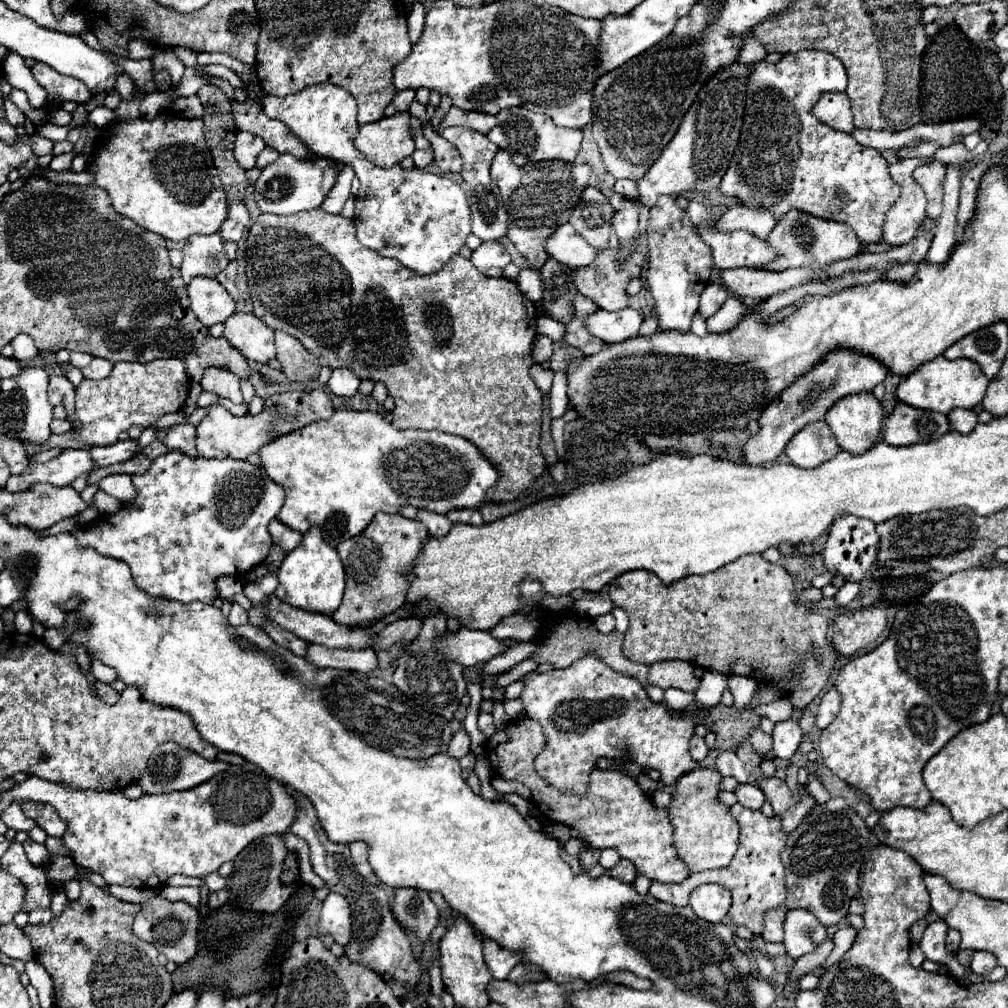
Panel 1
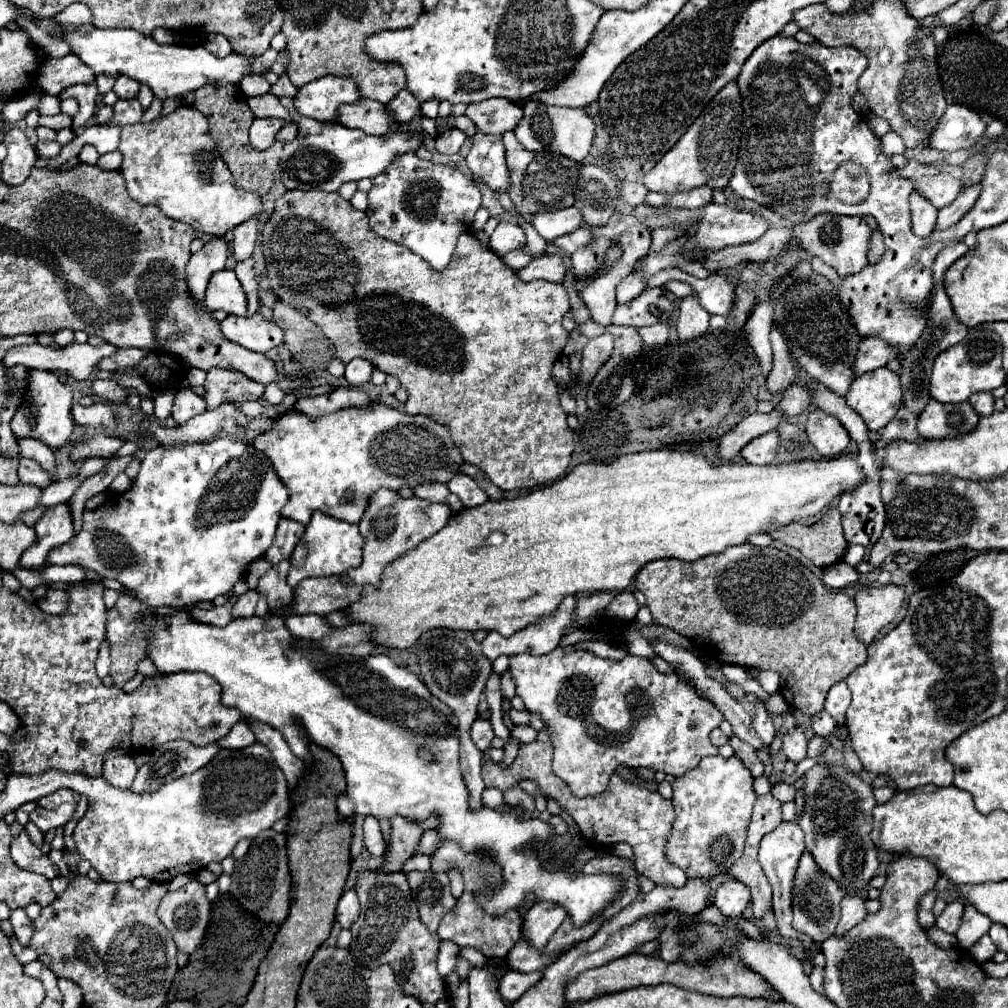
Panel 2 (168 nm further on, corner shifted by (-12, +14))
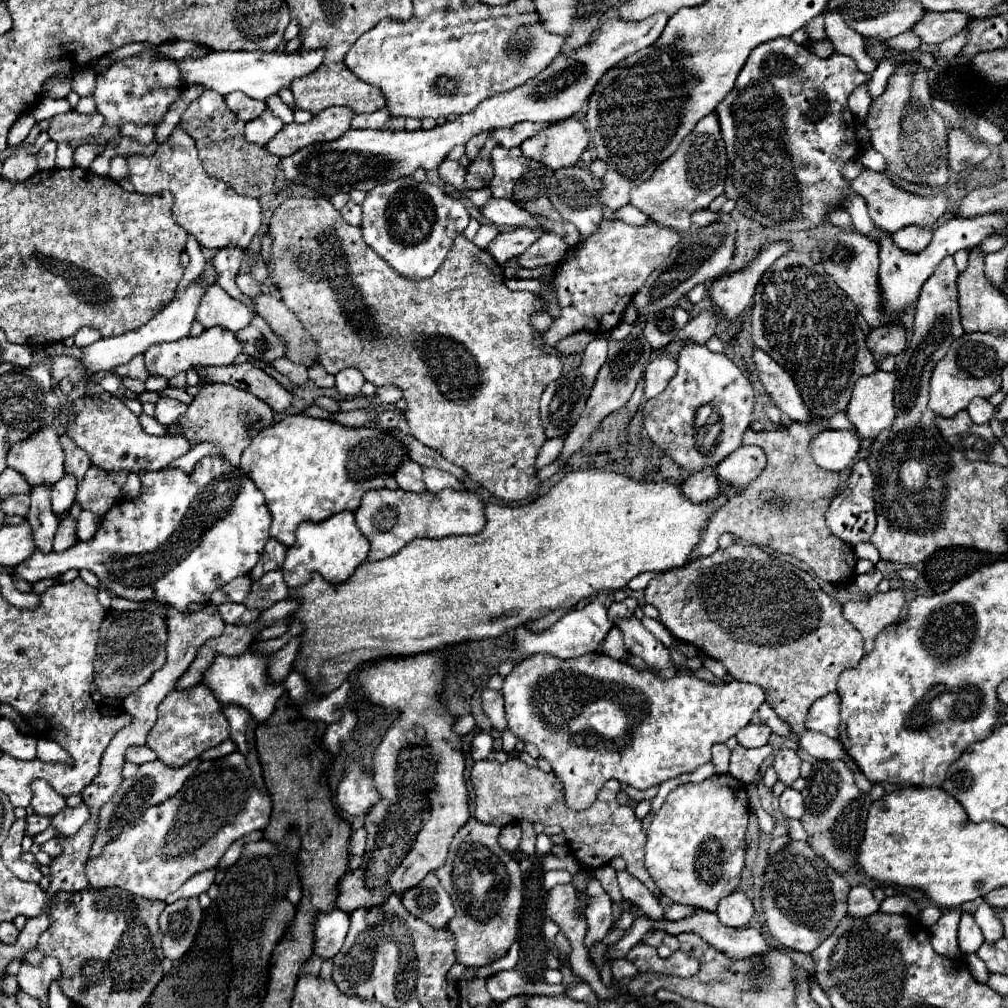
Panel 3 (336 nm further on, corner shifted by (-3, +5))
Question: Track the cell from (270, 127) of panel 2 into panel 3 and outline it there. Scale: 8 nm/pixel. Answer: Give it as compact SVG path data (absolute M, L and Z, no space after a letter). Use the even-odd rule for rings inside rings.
M265 111L259 119L253 119L245 125L245 141L255 143L259 147L265 147L271 137L277 135L277 131L283 127L283 123L273 117L269 111Z

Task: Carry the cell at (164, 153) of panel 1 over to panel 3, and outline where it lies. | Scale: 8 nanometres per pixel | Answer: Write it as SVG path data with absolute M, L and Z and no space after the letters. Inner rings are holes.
M177 125L173 129L173 133L169 135L167 141L159 143L157 151L153 155L129 155L125 157L127 165L129 165L129 181L133 185L133 189L141 195L151 195L151 193L159 193L159 191L169 191L173 193L173 219L177 225L185 227L185 231L189 235L193 235L201 247L207 249L221 249L221 247L241 247L247 249L247 245L251 243L253 235L257 233L259 225L261 225L261 207L257 199L249 199L243 197L239 193L235 193L227 183L213 179L205 173L199 157L197 157L197 147L195 141L191 139L191 135L187 135L183 131L181 125Z

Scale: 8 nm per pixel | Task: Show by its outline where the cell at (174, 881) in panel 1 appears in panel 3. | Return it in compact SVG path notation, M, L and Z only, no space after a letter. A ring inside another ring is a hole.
M215 869L197 873L197 875L193 875L189 881L185 881L173 895L169 895L169 897L167 897L167 903L173 903L173 901L179 899L179 897L197 897L197 895L205 893L213 881L215 881Z

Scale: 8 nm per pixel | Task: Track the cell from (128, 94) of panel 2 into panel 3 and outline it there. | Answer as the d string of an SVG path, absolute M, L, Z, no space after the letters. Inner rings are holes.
M153 51L115 61L103 73L103 77L97 77L97 89L93 93L93 99L97 103L97 111L105 117L107 125L115 127L127 121L133 123L153 121L157 125L167 113L169 105L179 97L179 93L181 87L175 61L165 59L159 51Z

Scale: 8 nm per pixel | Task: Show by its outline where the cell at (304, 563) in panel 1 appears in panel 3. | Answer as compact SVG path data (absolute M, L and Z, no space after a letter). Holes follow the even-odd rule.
M341 511L339 515L325 519L321 523L305 521L297 529L297 541L287 549L285 567L285 583L287 587L299 587L311 579L311 573L317 571L323 579L331 583L347 581L355 569L365 561L369 551L369 541L361 535L355 525L355 517L351 511Z

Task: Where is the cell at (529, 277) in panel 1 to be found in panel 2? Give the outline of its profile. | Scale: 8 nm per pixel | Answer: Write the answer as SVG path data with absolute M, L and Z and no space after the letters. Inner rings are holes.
M554 254L554 256L540 256L540 258L534 258L528 266L524 266L524 270L518 270L518 276L524 280L524 282L530 282L530 280L548 280L548 282L562 282L564 280L564 274L566 274L566 268L564 268L564 262L562 262L562 256Z

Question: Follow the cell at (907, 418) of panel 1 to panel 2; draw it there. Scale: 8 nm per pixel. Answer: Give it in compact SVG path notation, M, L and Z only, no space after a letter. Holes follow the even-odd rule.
M930 400L918 420L918 432L924 438L958 438L976 430L980 416L970 406L970 402L960 404L942 404Z

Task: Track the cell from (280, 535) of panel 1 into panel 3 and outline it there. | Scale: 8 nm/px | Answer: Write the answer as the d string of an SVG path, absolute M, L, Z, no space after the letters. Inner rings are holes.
M269 537L269 541L267 541L267 545L265 545L263 555L261 555L259 563L251 569L249 577L251 577L251 579L259 579L259 577L261 577L261 575L265 575L267 571L281 569L283 561L285 561L285 551L287 551L287 547L285 547L283 543L279 543L277 539Z

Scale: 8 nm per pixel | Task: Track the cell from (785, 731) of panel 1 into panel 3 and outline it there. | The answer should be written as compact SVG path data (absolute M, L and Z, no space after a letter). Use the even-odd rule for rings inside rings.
M779 749L773 759L773 767L779 775L779 781L783 781L787 787L799 777L801 757L793 749Z

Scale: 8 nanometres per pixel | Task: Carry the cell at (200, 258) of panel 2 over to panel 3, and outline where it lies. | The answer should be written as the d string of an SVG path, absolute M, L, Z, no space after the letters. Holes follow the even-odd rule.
M199 277L199 279L195 279L185 291L177 293L177 295L171 299L171 303L169 303L167 307L163 307L163 309L155 315L155 319L151 319L147 325L143 325L143 327L135 329L135 331L123 333L123 335L119 335L119 337L99 339L97 343L85 347L85 349L83 349L83 357L79 359L79 369L81 369L87 377L91 377L91 375L95 375L95 373L99 373L99 371L109 371L109 369L113 369L113 367L117 367L117 365L127 363L127 361L133 359L135 355L145 353L151 345L165 343L165 341L179 341L179 339L183 339L183 337L189 337L191 323L195 321L197 307L199 307L199 303L201 303L201 297L203 297L205 289L207 289L205 281Z

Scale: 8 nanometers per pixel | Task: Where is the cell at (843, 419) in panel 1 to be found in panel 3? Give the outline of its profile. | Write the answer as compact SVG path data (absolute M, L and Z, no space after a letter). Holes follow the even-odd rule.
M877 369L871 375L863 375L853 385L853 395L847 405L847 417L855 425L859 437L875 439L881 431L891 427L895 419L893 389L895 373Z

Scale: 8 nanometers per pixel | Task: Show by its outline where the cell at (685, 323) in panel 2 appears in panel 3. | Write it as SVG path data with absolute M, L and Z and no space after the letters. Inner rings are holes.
M687 341L677 359L679 367L675 377L669 381L667 389L657 397L645 401L643 405L643 427L651 441L673 461L687 469L703 469L707 463L721 461L741 445L741 435L751 423L751 413L755 405L755 393L749 379L739 371L739 367L727 359L723 353L713 353L705 345ZM701 405L713 405L721 415L719 443L709 453L701 453L695 445L693 421Z

